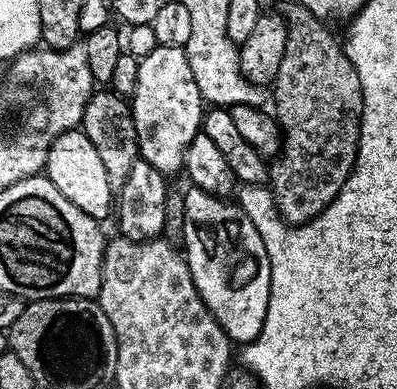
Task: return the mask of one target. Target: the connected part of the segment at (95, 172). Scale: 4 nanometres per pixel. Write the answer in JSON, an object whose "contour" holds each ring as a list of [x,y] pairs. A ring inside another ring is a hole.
{"contour":[[[83,130],[67,131],[54,140],[48,150],[48,156],[44,162],[46,177],[66,201],[78,205],[82,213],[97,221],[104,221],[104,218],[111,216],[114,211],[114,192],[110,189],[110,181],[106,177],[106,169],[102,160],[90,145],[90,137],[86,137]]]}

